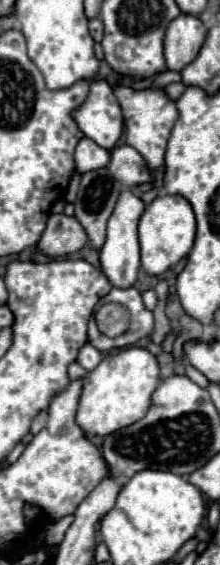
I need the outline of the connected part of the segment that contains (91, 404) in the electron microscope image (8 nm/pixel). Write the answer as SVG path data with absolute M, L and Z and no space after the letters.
M127 347L119 353L107 355L83 381L83 393L79 399L75 421L89 437L105 437L113 431L129 427L145 417L157 383L159 365L147 349Z

